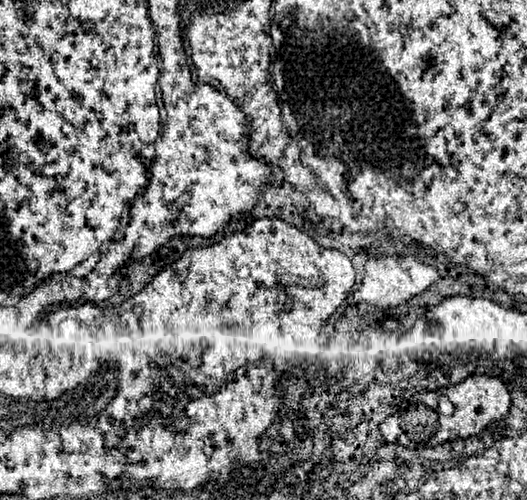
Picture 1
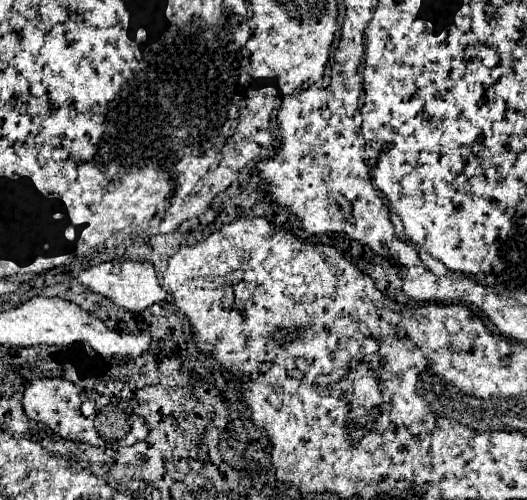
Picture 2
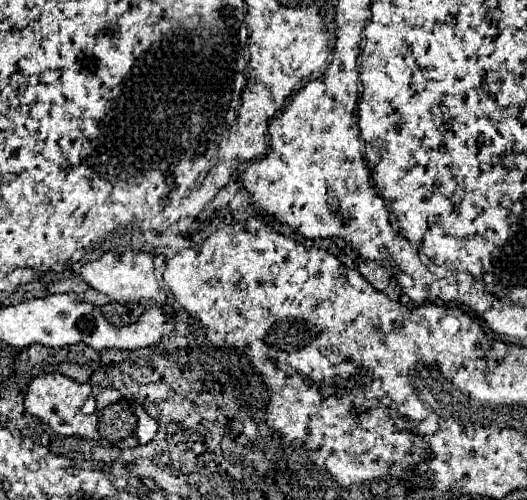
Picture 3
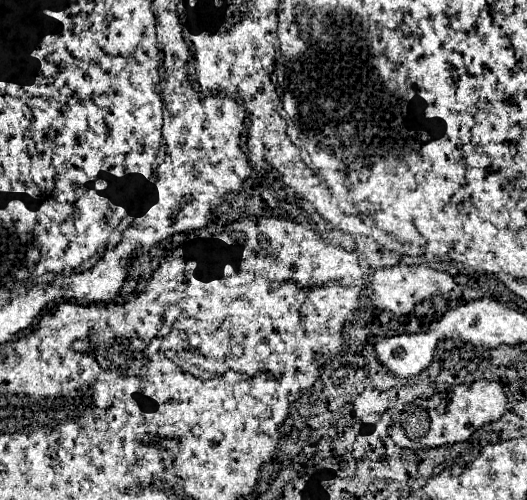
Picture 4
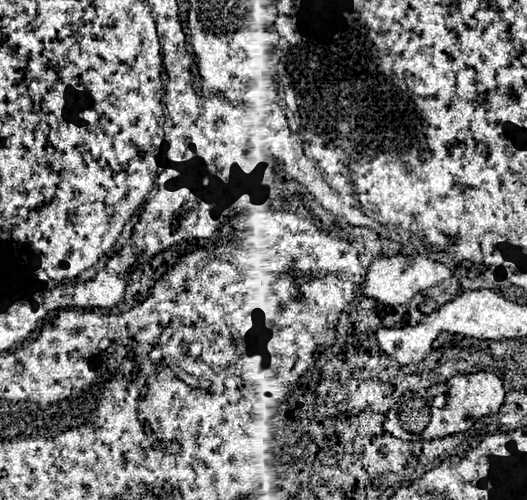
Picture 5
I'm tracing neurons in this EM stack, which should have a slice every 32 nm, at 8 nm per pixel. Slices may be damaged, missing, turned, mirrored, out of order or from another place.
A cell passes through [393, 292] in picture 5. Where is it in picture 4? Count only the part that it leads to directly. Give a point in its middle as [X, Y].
[399, 289]

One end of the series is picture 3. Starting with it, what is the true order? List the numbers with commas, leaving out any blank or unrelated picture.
3, 1, 2, 5, 4

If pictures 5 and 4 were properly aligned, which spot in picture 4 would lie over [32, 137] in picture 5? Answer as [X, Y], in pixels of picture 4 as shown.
[31, 129]

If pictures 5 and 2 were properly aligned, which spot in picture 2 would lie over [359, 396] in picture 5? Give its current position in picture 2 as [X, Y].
[166, 404]

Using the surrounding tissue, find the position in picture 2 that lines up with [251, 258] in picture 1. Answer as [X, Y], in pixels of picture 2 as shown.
[268, 258]

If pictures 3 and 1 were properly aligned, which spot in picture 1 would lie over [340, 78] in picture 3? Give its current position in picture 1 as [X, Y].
[179, 78]

